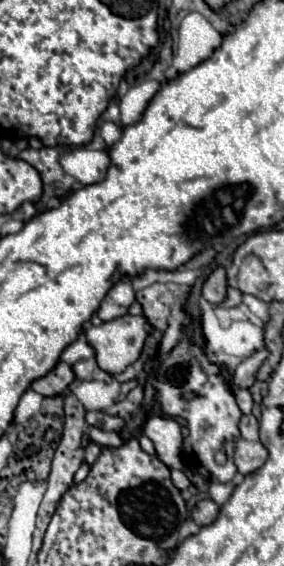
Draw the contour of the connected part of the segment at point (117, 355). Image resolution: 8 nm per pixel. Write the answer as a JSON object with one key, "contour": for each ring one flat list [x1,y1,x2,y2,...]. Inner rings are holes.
{"contour":[[124,315,112,323,102,323,100,327,88,325,84,335,88,343,96,347,96,361,100,367,110,375,116,375,140,357,152,331,154,327,144,315]]}

